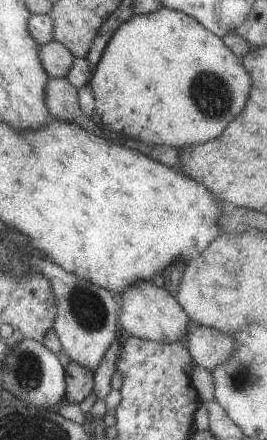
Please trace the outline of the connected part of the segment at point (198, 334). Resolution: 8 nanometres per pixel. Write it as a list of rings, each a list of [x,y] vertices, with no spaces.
[[[190,325],[183,341],[186,341],[185,347],[191,355],[193,365],[207,370],[220,365],[235,346],[234,335],[198,325]]]

